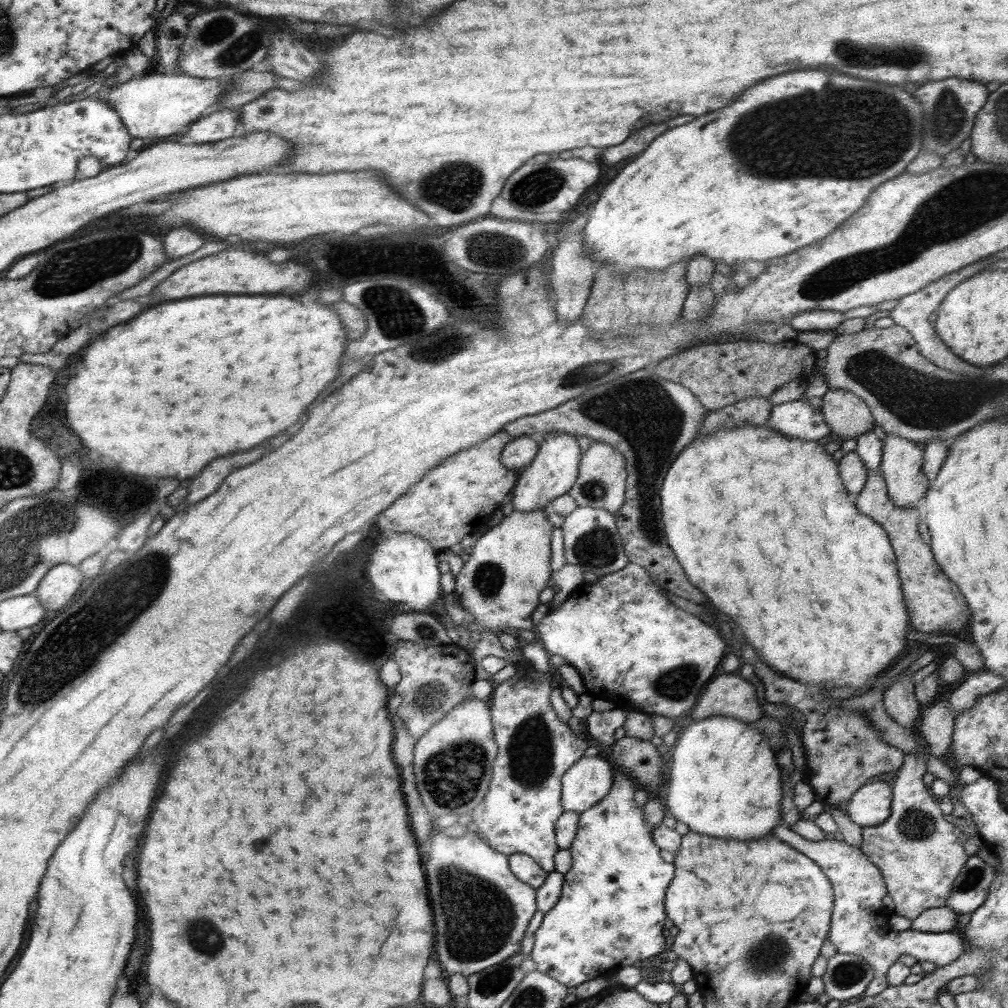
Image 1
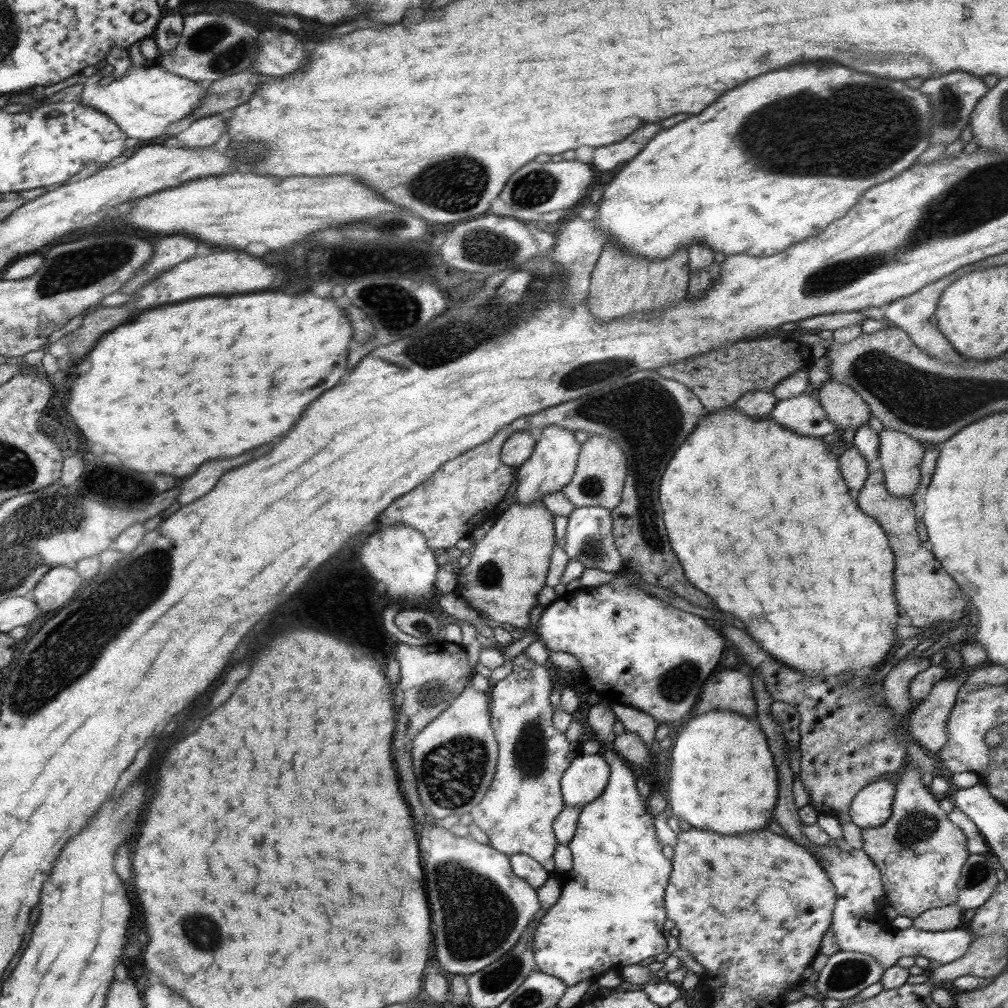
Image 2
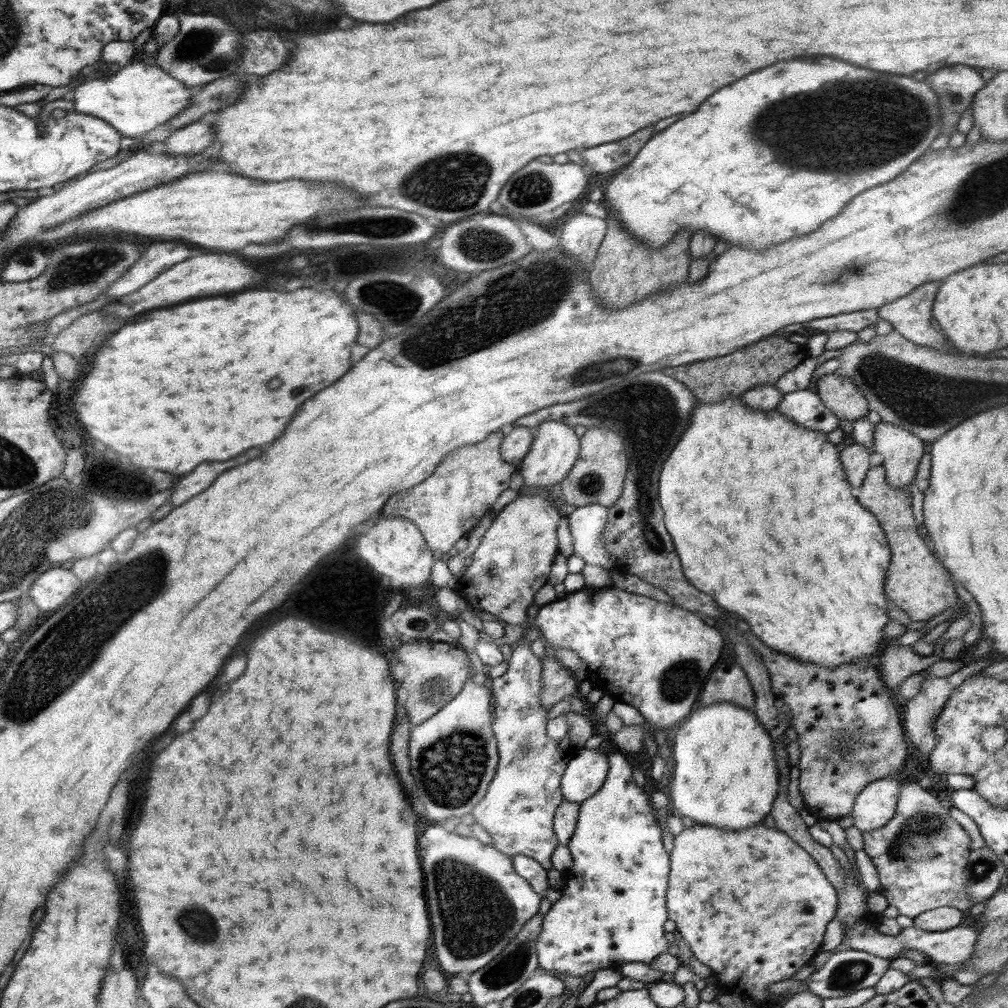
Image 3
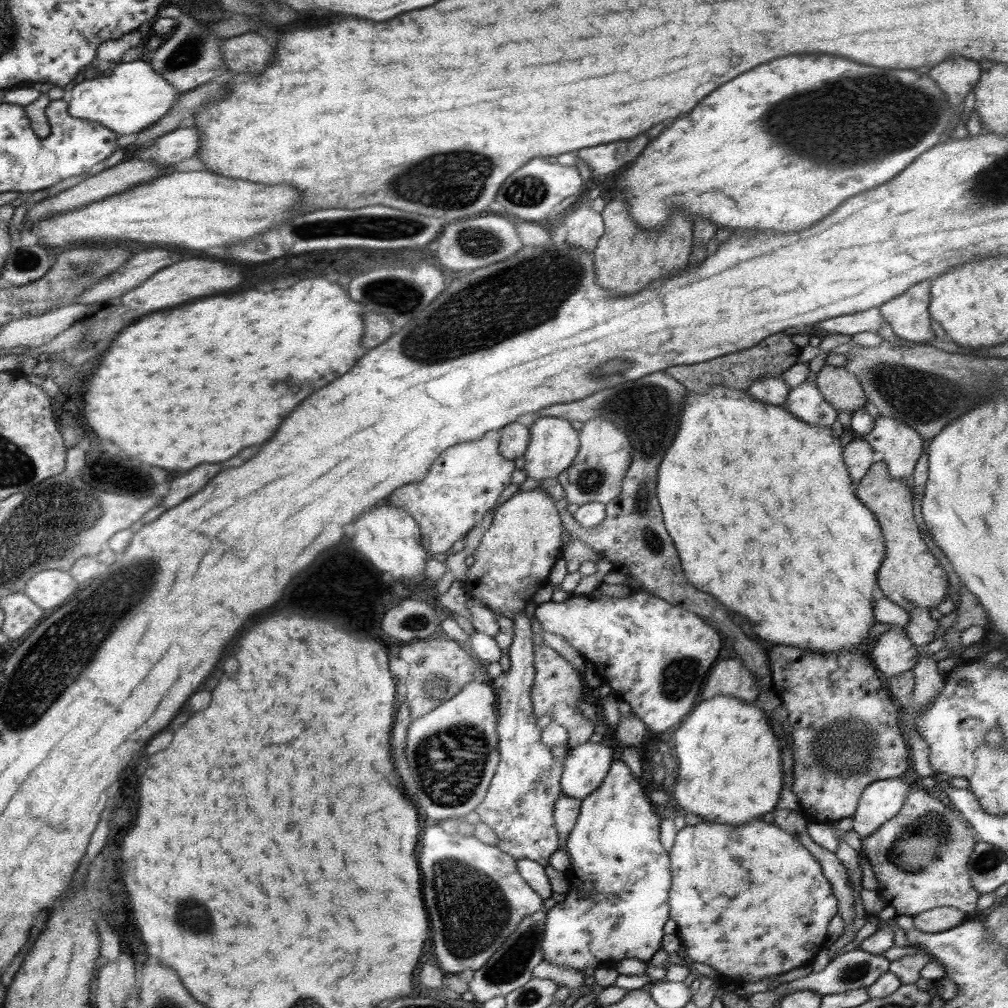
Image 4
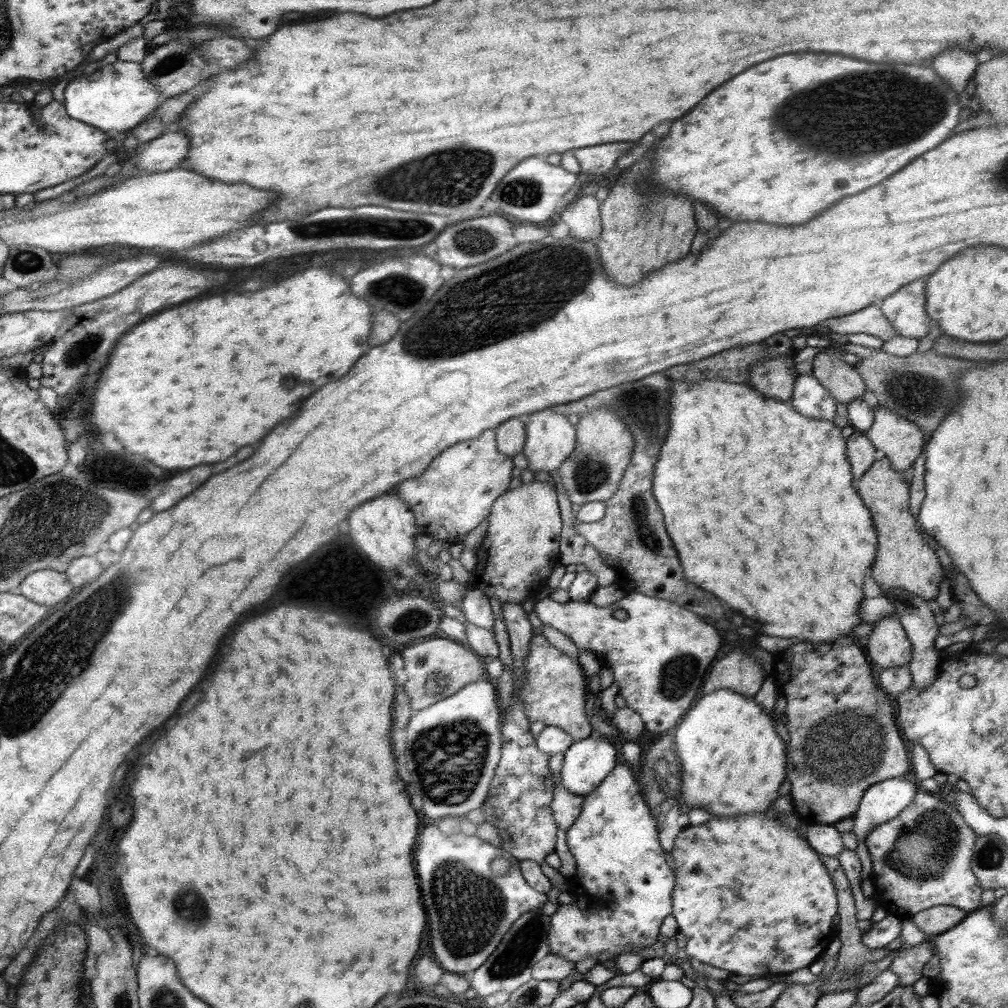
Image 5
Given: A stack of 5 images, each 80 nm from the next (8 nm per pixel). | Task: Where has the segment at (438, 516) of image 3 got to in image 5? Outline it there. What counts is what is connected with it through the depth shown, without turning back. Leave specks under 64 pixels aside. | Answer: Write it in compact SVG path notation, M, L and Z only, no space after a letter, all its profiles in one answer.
M488 429L478 438L465 440L445 448L420 475L397 484L393 490L415 516L415 523L420 532L432 536L442 546L460 543L464 537L490 514L495 498L498 498L510 486L512 480L513 457L502 454L497 448L496 431Z

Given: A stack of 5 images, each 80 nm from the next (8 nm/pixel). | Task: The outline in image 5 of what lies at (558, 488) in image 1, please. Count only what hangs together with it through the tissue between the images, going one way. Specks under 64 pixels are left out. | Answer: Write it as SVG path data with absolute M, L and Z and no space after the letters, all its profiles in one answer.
M546 408L534 412L530 421L525 424L526 440L523 448L524 456L528 460L528 469L532 472L558 470L560 465L572 454L576 446L576 427L568 421L567 416L556 412L558 408Z

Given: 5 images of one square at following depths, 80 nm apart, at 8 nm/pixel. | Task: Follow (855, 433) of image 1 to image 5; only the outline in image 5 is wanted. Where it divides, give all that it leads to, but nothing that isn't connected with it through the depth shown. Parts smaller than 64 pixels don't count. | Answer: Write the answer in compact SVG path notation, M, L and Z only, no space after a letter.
M836 343L820 347L818 355L814 357L812 372L837 403L847 405L851 400L863 398L866 385L854 366L839 359L844 354L841 347Z

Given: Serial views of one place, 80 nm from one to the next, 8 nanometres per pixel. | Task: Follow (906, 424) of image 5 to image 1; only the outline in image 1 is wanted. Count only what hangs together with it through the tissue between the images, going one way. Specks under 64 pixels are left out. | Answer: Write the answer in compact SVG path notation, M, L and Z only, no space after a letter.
M887 435L883 444L883 455L879 466L884 478L890 500L900 508L915 508L924 498L929 482L923 473L923 447L921 443L901 438L900 436Z

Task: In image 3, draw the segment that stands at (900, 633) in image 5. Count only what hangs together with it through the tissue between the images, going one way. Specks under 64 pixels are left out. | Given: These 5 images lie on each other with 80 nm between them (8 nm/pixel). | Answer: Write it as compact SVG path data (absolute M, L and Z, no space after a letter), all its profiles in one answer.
M888 638L886 639L886 641L887 645L882 647L883 649L881 650L881 652L879 652L880 662L882 664L882 666L879 668L880 675L885 682L885 686L891 689L893 698L901 707L901 703L903 701L901 701L898 692L896 692L896 690L898 690L898 687L911 674L916 674L921 670L925 670L926 668L929 668L929 666L932 666L932 664L940 659L940 656L936 656L935 653L930 656L920 655L914 652L912 648L902 647L900 645L901 643L899 638Z

